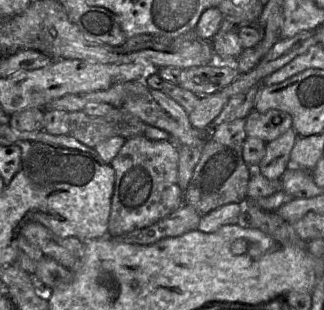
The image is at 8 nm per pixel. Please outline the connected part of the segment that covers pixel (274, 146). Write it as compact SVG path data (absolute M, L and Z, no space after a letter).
M288 129L277 139L266 143L266 152L254 172L269 180L281 179L283 173L290 167L290 153L294 145L295 134Z

